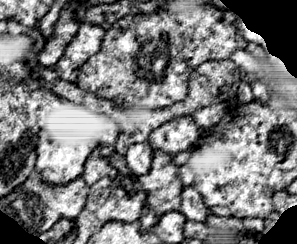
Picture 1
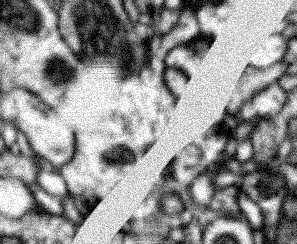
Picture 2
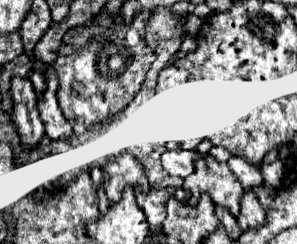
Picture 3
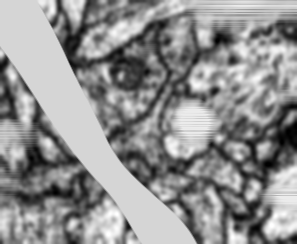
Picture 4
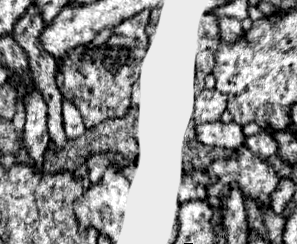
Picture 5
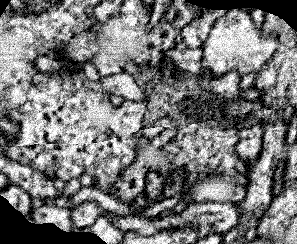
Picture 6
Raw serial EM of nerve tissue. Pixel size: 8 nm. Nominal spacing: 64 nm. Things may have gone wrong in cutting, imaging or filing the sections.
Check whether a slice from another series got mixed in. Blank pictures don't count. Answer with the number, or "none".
2

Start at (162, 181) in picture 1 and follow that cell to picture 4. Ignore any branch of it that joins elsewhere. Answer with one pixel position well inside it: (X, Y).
(223, 174)

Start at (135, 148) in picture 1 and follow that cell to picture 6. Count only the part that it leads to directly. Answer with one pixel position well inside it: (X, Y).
(122, 83)

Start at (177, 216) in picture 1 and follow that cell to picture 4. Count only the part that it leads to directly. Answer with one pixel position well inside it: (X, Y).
(254, 187)

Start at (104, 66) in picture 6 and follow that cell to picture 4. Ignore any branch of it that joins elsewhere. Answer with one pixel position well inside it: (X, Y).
(238, 151)

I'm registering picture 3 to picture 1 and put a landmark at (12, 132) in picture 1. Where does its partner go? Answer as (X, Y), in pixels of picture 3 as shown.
(67, 237)

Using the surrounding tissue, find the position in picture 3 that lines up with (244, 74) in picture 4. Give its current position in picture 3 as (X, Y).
(216, 66)

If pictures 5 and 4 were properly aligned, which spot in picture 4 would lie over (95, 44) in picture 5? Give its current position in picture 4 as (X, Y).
(108, 62)

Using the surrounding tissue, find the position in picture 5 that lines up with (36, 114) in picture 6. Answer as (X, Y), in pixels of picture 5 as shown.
(286, 68)

